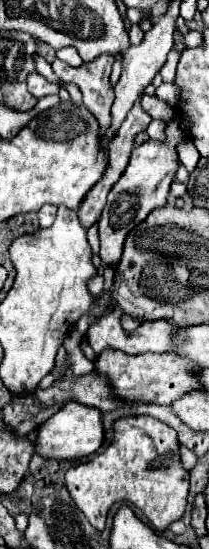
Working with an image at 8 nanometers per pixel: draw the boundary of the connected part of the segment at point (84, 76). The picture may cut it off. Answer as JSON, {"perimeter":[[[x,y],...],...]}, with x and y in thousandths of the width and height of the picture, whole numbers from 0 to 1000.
{"perimeter":[[[474,100],[464,107],[445,107],[426,115],[397,115],[388,122],[340,122],[340,118],[321,118],[282,107],[254,111],[254,129],[282,137],[282,144],[301,151],[359,151],[388,162],[397,191],[464,213],[483,239],[512,239],[531,231],[531,191],[550,184],[550,169],[541,169],[541,158],[522,151],[522,133],[531,133],[531,115],[541,111],[550,111],[541,100]]]}

